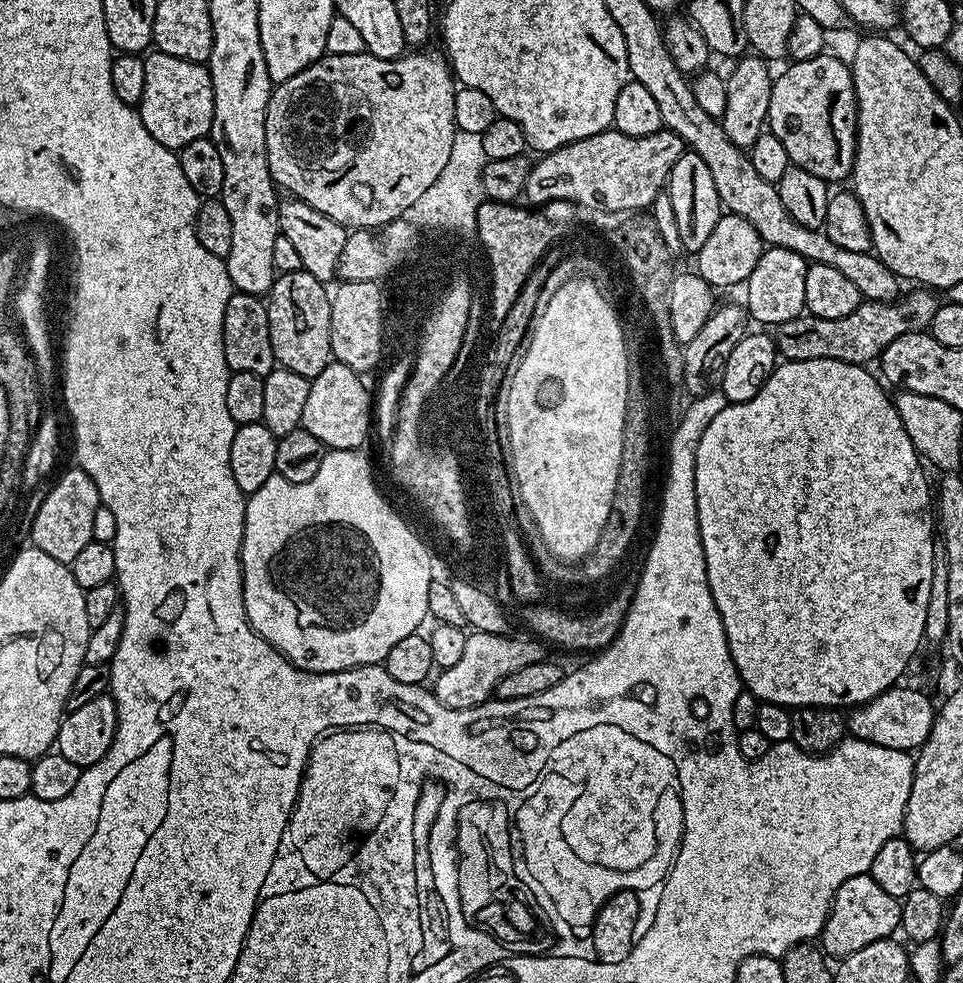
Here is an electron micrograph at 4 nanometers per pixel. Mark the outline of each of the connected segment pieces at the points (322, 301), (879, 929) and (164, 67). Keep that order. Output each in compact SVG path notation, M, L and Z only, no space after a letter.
M303 270L298 272L282 272L277 275L276 281L272 283L272 289L268 291L266 297L268 317L270 318L270 346L274 346L277 365L286 370L294 370L294 374L302 374L309 378L322 374L322 370L326 370L326 366L333 363L332 347L330 346L330 306L332 305L332 301L329 289L326 290L324 288L327 288L325 281L314 278L314 274L310 274L309 272Z
M870 874L846 878L832 899L818 944L829 957L843 958L870 946L870 942L887 940L900 926L900 900L886 894Z
M159 50L144 56L146 87L138 111L142 126L162 142L162 146L179 150L190 142L205 139L211 133L214 118L214 94L212 79L204 64L192 64L182 58L174 58Z

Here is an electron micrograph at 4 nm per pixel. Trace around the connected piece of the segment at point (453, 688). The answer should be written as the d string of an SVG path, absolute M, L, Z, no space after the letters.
M475 630L468 632L466 647L458 662L449 668L441 668L435 673L436 685L430 691L442 706L454 710L475 708L479 704L487 704L493 699L498 682L506 678L506 674L514 674L514 670L522 670L533 662L542 662L546 658L546 645L543 640L531 635L512 636L513 634L486 634Z

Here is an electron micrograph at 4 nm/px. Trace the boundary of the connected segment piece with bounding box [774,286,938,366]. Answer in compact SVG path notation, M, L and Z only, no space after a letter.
M923 286L899 298L886 300L864 300L846 318L818 318L811 314L795 316L790 322L775 325L774 339L777 353L784 360L813 360L830 358L847 364L871 365L894 342L907 332L919 332L931 325L938 307L937 293Z

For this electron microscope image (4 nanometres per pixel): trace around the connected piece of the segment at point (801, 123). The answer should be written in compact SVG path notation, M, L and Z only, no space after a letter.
M828 55L789 63L789 68L773 79L766 128L786 146L786 154L795 167L829 182L847 181L856 161L856 91L851 67L838 57Z

